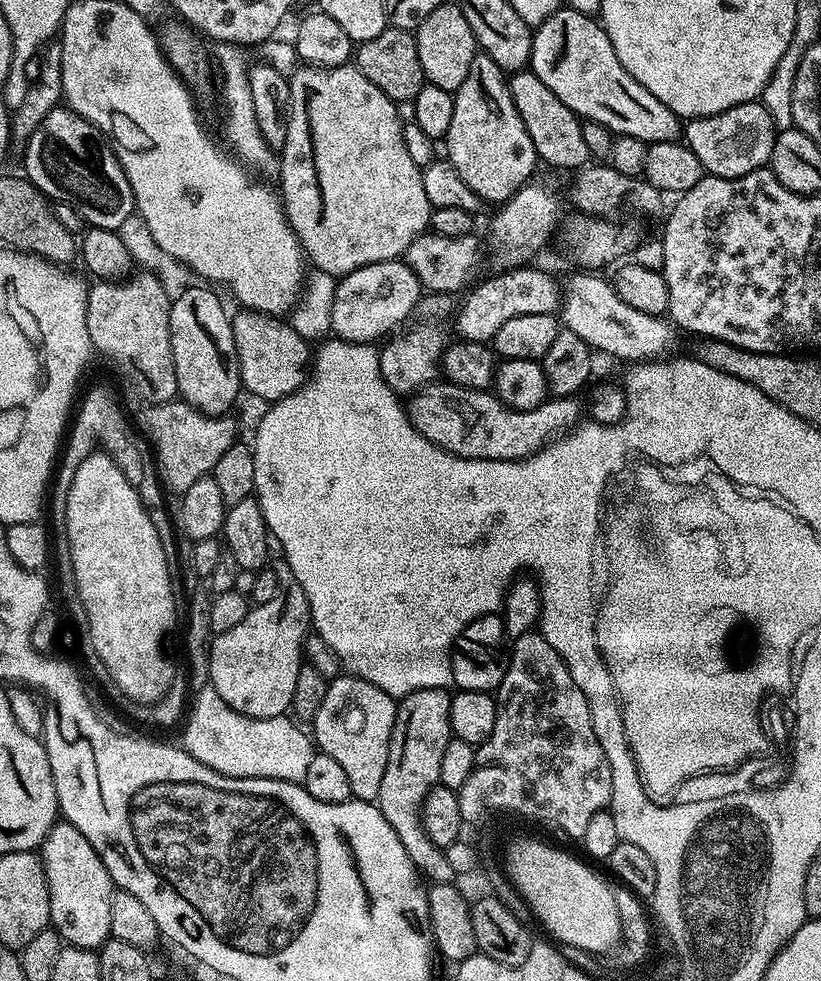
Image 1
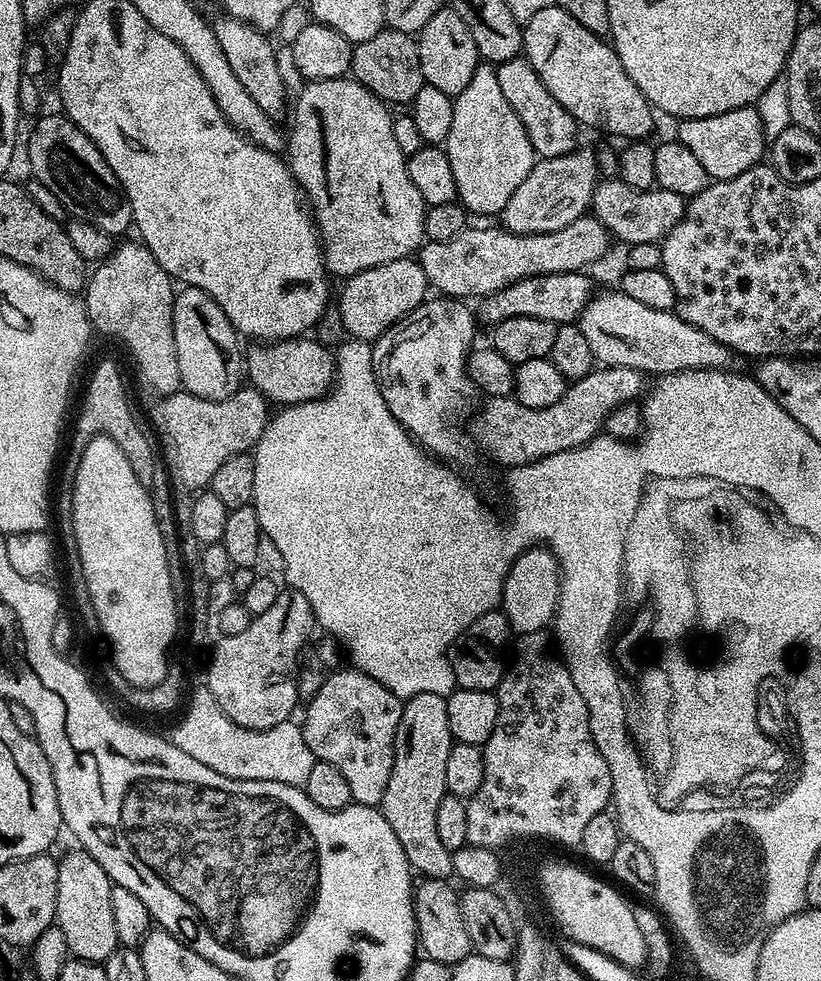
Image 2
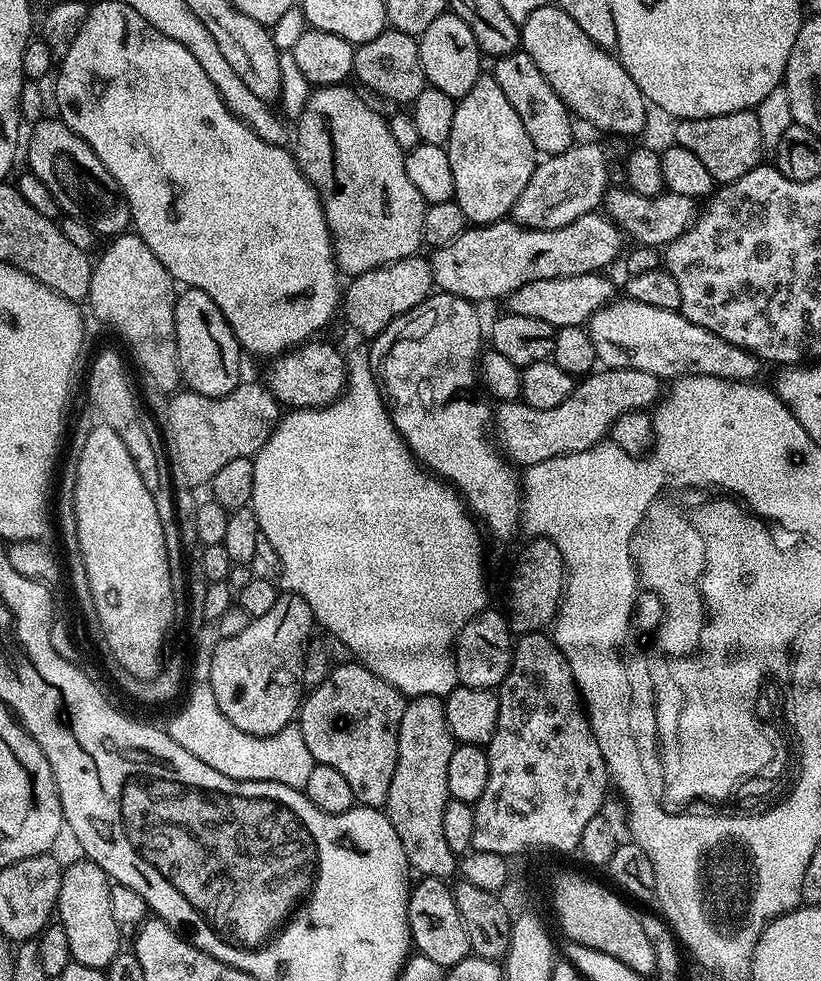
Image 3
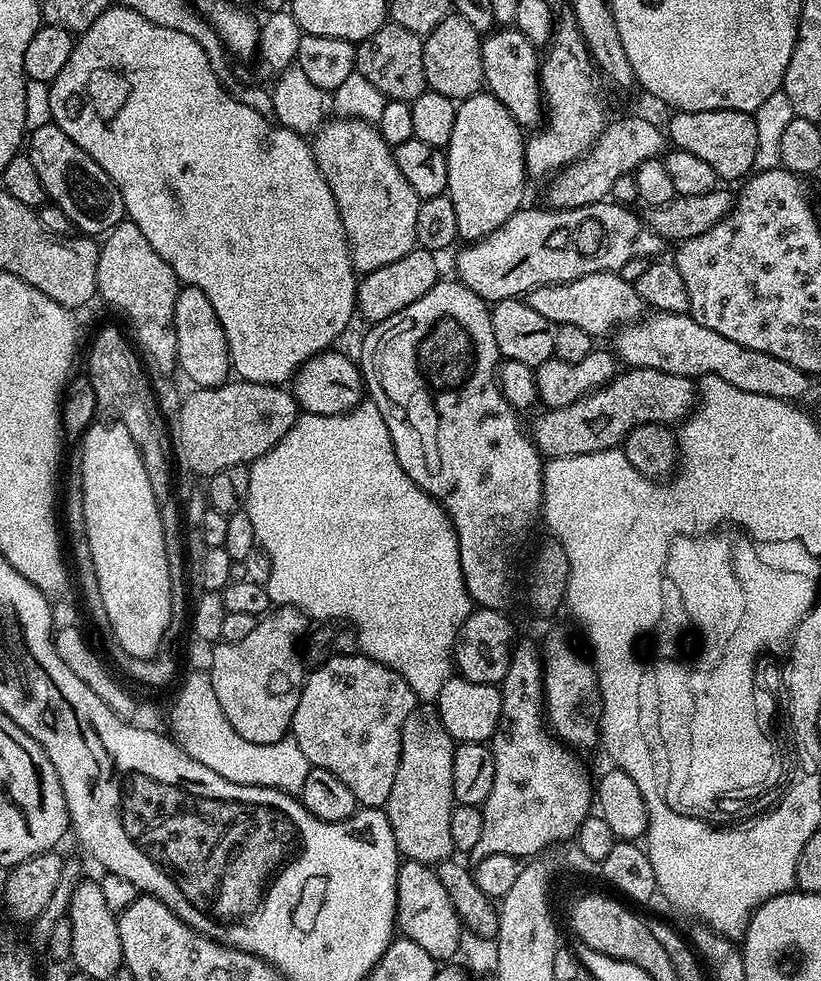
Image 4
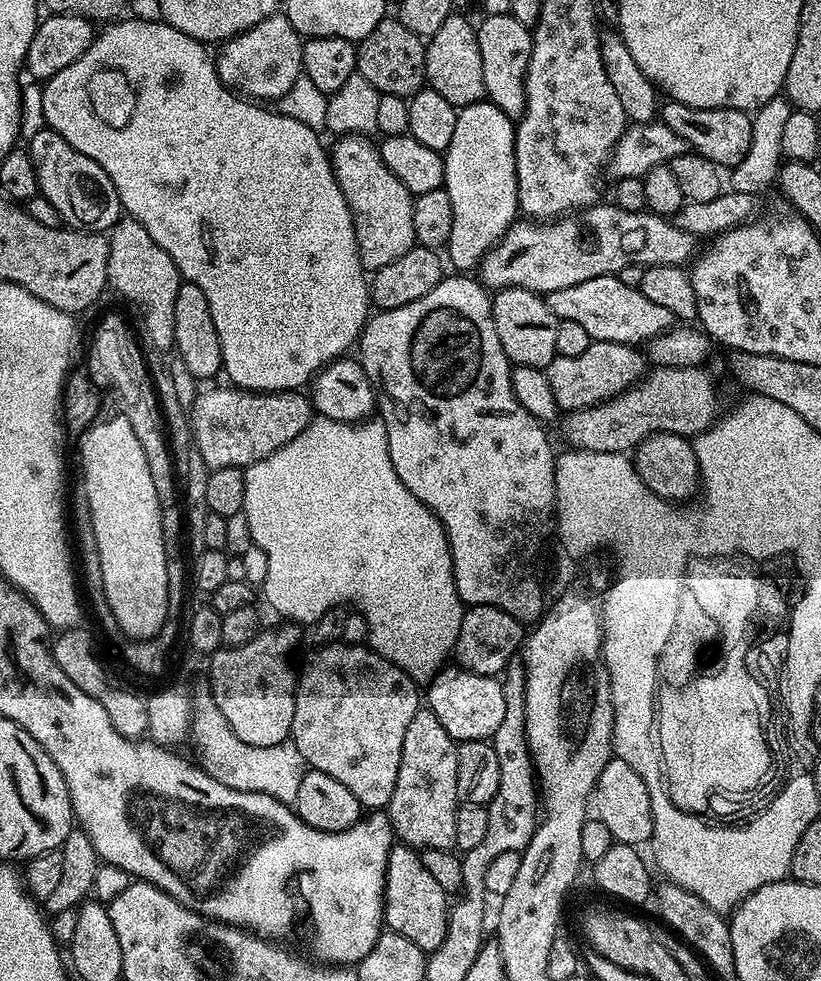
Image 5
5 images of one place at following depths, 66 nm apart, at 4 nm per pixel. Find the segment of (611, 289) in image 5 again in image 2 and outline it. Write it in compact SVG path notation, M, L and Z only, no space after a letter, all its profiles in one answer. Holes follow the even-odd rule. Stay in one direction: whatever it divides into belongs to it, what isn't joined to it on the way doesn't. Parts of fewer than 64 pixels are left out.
M559 272L545 276L527 276L492 296L483 297L484 320L488 326L500 324L506 318L542 318L554 325L571 324L579 321L584 305L592 299L592 280L584 272Z

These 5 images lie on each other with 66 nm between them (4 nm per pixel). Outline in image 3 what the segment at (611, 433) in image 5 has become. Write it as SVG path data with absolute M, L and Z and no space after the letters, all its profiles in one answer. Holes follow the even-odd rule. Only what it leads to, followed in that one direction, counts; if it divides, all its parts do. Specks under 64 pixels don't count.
M604 368L593 371L583 377L573 387L572 392L558 406L550 406L550 410L534 410L523 402L504 402L495 409L494 428L500 431L499 443L504 443L503 451L517 465L527 466L546 462L550 458L578 454L582 450L590 450L595 444L601 443L611 433L614 422L622 418L622 414L642 412L651 409L661 399L662 381L659 376L646 374L646 370L630 370L629 368Z

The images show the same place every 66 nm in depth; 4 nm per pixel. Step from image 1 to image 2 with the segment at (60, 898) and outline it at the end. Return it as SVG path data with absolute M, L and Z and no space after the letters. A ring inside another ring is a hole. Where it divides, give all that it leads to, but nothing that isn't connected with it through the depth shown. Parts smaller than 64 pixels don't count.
M75 850L59 857L58 863L58 906L56 924L66 934L69 953L78 960L103 962L118 945L114 930L114 910L110 910L110 894L113 882L94 862L89 852Z

